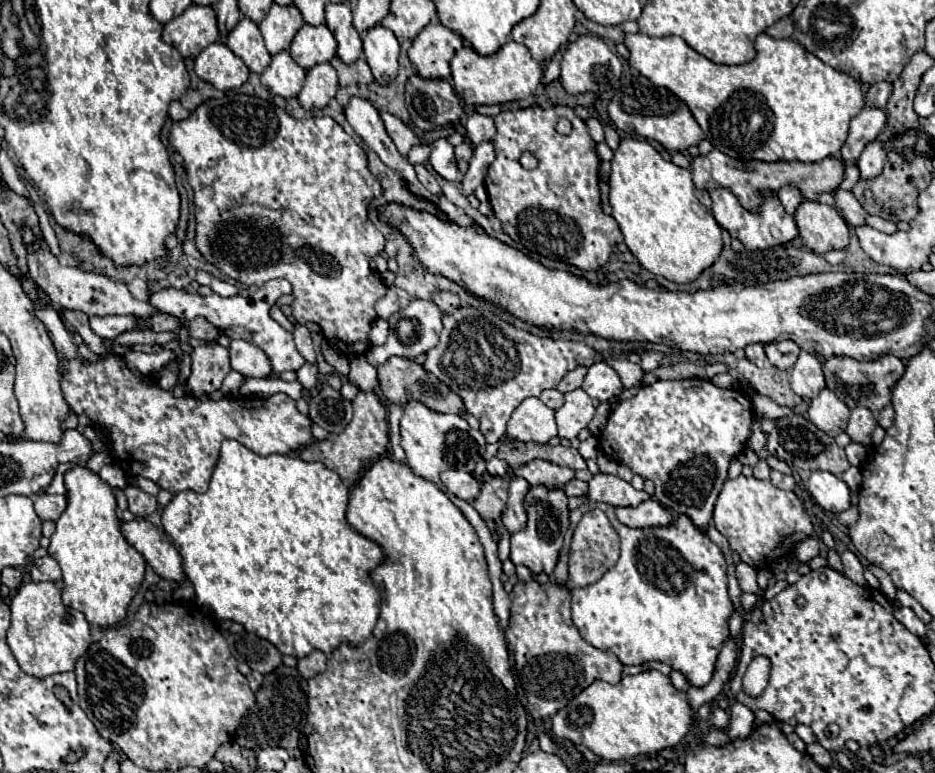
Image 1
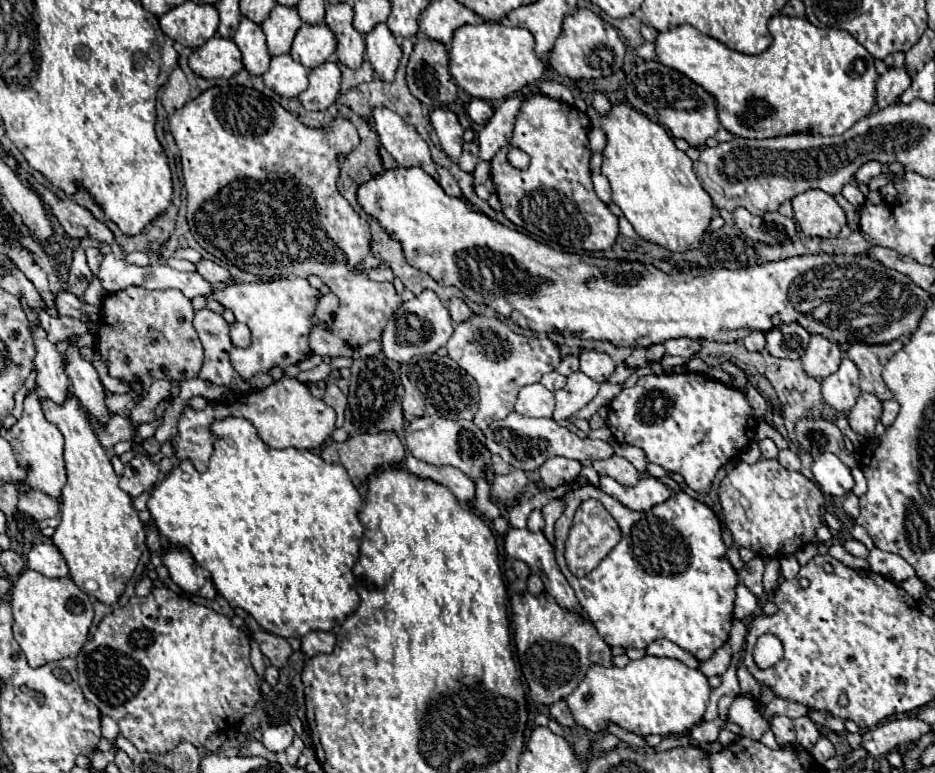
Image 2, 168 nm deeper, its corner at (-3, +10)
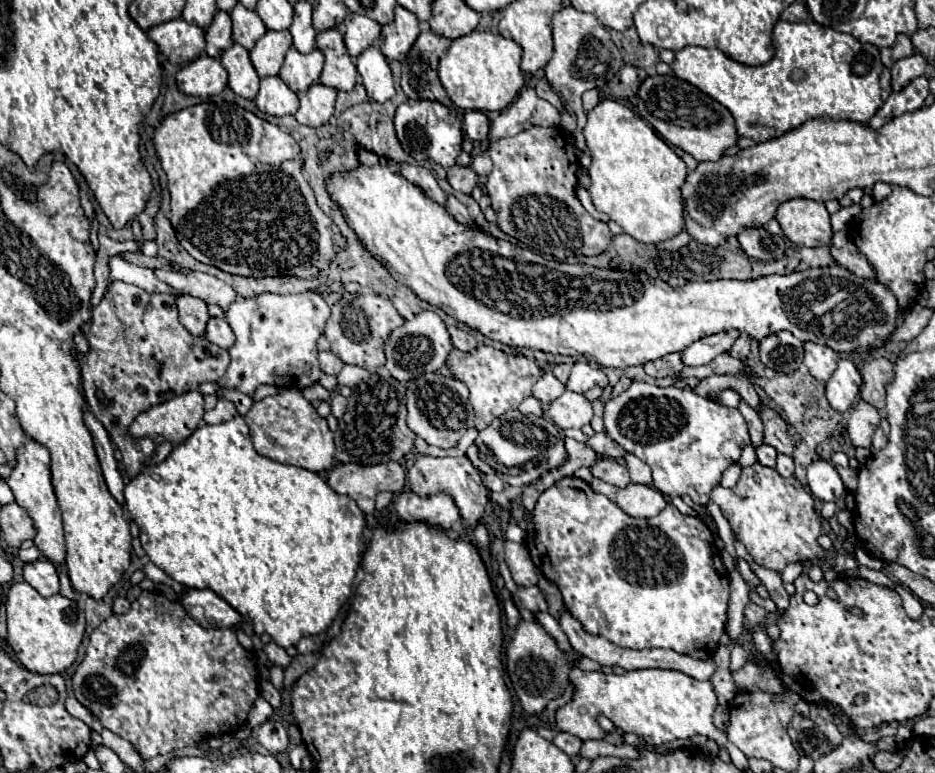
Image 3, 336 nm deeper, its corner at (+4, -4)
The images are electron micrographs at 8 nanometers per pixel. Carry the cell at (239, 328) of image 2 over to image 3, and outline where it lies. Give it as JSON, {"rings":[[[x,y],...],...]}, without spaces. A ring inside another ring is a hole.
{"rings":[[[209,317],[205,327],[205,339],[223,349],[229,349],[235,343],[235,335],[223,317]]]}

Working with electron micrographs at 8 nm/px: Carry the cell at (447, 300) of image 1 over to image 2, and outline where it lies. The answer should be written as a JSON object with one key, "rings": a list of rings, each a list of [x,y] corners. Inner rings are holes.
{"rings":[[[454,297],[448,303],[448,311],[450,312],[452,321],[454,323],[460,323],[460,321],[466,321],[470,315],[472,315],[472,309],[464,303],[460,298]]]}

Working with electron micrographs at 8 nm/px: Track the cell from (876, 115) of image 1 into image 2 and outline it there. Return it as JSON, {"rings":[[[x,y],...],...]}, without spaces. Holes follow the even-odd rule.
{"rings":[[[888,69],[876,83],[876,109],[884,109],[894,105],[900,95],[908,89],[910,75],[906,69]]]}

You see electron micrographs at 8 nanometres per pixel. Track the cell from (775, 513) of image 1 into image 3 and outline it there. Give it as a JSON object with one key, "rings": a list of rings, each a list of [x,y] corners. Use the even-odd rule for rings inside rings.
{"rings":[[[755,463],[751,467],[743,467],[743,473],[733,489],[715,487],[711,501],[721,507],[723,515],[731,523],[731,529],[737,531],[747,553],[761,567],[781,573],[789,563],[823,559],[827,553],[817,543],[817,537],[823,533],[823,525],[821,517],[815,513],[815,501],[795,477],[785,479],[775,469]]]}

